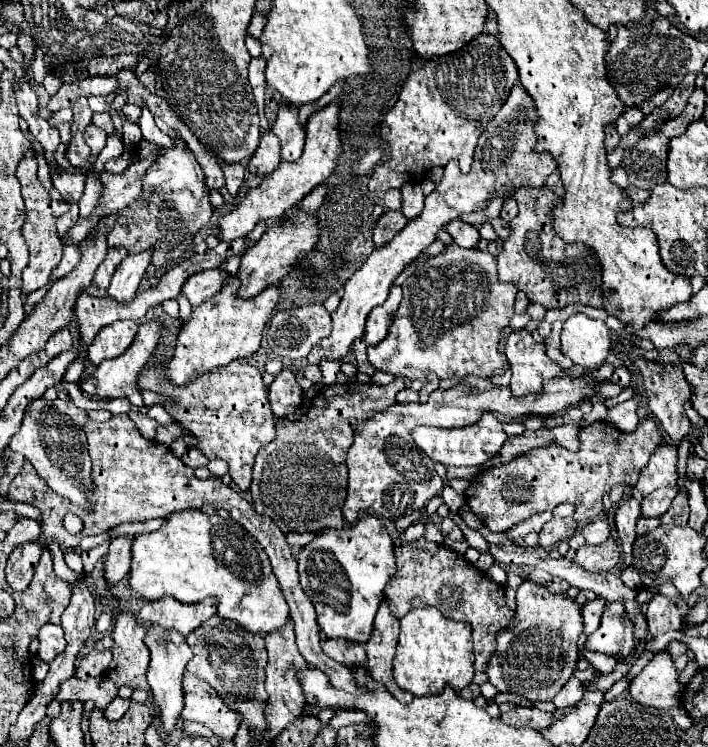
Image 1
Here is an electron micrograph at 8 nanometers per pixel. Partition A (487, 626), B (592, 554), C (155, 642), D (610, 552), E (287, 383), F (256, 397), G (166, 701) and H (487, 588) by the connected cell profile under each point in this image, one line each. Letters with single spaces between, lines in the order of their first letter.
A H
B D
C G
E
F

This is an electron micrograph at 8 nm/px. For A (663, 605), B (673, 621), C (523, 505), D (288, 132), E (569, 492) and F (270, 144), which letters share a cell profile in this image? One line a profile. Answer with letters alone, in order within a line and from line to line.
A B
C E
D
F

